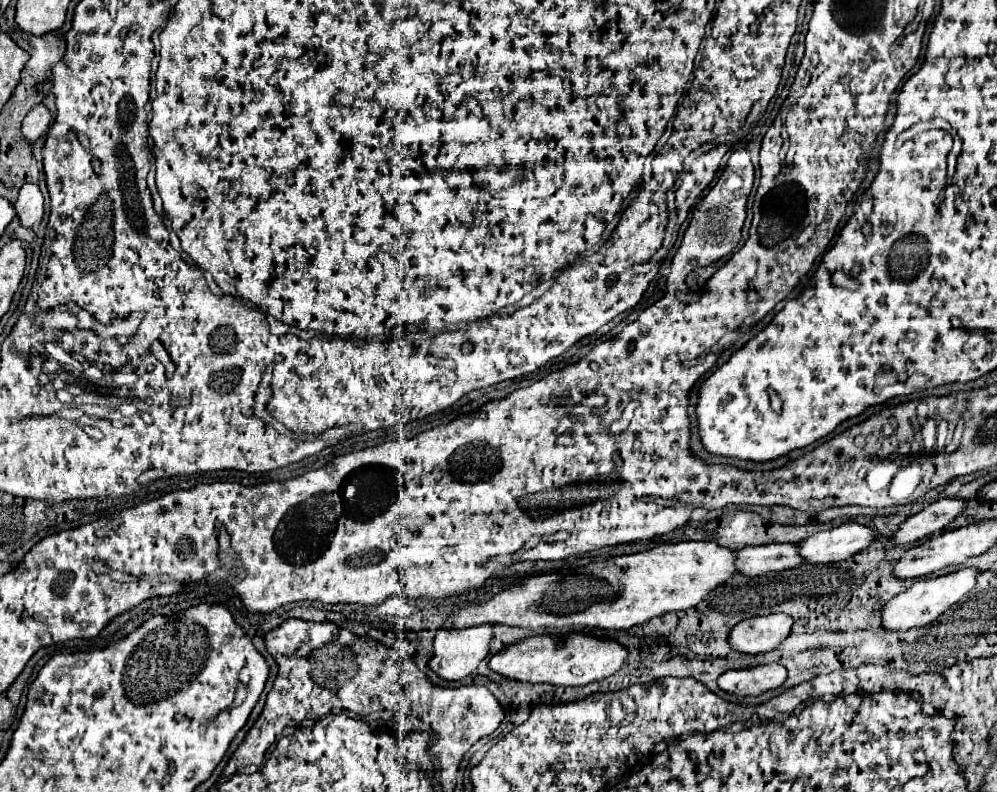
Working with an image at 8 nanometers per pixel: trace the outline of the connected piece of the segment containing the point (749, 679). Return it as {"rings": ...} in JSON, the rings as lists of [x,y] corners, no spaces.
{"rings":[[[771,662],[745,670],[729,670],[721,674],[719,686],[721,690],[737,696],[759,696],[767,690],[781,686],[785,678],[787,678],[787,670],[781,664]]]}

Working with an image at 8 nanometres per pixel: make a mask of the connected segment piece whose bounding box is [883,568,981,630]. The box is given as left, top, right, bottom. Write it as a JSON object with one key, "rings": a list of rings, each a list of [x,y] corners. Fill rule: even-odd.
{"rings":[[[961,568],[961,570],[945,574],[945,576],[915,580],[915,584],[907,592],[895,596],[893,600],[889,600],[885,604],[883,626],[889,630],[909,630],[909,628],[931,624],[933,620],[937,620],[947,608],[951,608],[957,600],[961,600],[975,586],[975,580],[979,574],[981,572],[977,568]]]}

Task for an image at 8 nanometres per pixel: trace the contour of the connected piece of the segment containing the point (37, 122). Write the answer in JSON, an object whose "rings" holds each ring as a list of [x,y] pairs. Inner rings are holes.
{"rings":[[[43,104],[35,106],[35,108],[23,118],[23,124],[21,124],[21,132],[23,132],[25,140],[33,146],[33,144],[47,132],[49,122],[51,122],[49,110],[47,110]]]}

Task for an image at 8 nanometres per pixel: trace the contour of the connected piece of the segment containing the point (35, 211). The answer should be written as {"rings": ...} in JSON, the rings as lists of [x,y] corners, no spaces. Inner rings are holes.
{"rings":[[[25,182],[19,190],[19,198],[15,202],[15,210],[19,220],[25,220],[25,226],[37,226],[43,218],[43,194],[37,182]]]}

